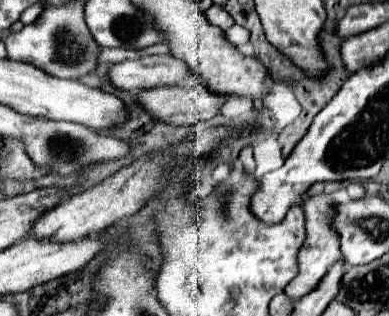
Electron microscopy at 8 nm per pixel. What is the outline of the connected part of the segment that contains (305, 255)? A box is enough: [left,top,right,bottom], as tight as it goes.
[285,195,341,297]

